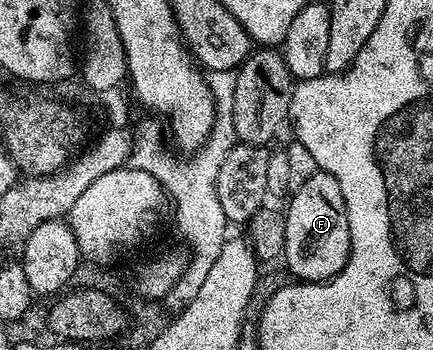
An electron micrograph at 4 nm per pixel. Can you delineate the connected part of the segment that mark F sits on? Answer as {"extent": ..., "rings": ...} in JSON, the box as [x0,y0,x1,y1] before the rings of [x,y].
{"extent":[283,171,352,281],"rings":[[[318,171],[293,191],[290,197],[292,201],[284,212],[286,246],[283,263],[288,263],[288,268],[296,275],[297,281],[330,280],[344,269],[348,256],[352,253],[350,218],[346,214],[346,198],[342,198],[338,178]]]}

